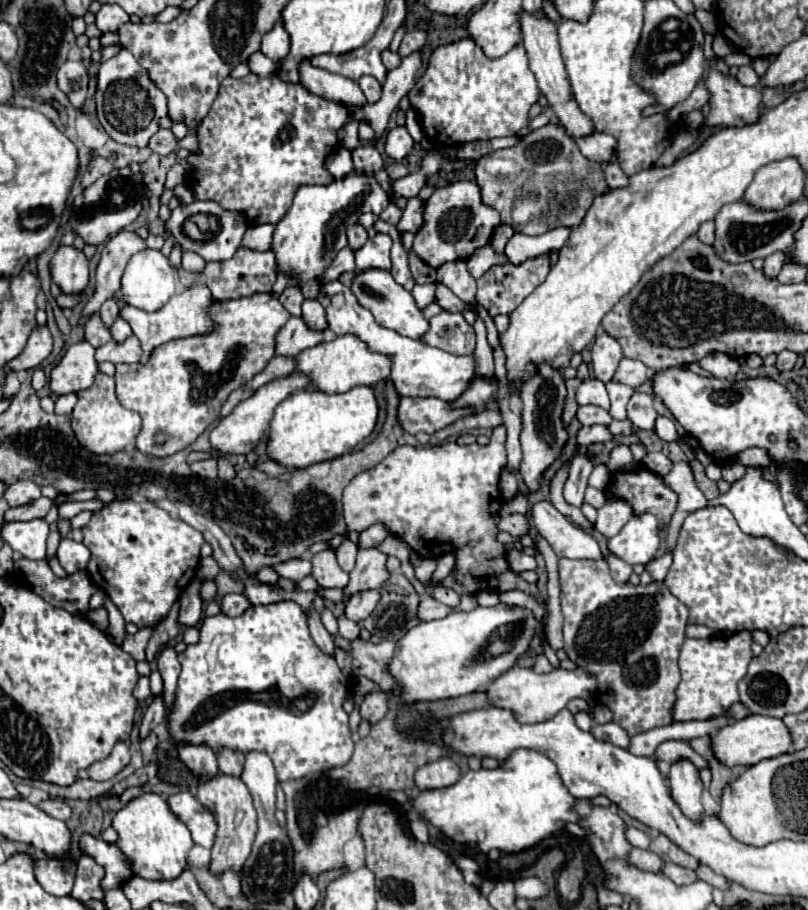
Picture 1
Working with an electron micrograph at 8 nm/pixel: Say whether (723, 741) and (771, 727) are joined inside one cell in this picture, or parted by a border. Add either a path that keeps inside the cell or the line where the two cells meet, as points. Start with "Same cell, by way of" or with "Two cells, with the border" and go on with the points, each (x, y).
Same cell, by way of (770, 725)

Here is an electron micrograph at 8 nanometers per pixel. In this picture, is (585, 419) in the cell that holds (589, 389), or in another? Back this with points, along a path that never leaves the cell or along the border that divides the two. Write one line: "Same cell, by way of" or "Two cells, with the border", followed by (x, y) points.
Two cells, with the border (579, 406), (596, 405), (600, 406), (600, 408), (603, 408), (604, 410), (609, 411)

